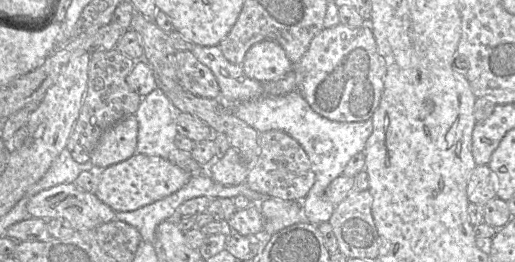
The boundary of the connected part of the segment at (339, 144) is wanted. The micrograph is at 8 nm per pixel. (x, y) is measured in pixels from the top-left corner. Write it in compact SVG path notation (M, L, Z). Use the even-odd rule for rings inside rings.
M194 45L191 52L212 71L220 88L220 99L235 116L259 133L270 130L283 131L303 147L315 173L315 183L302 201L304 219L314 225L328 222L336 205L326 198L325 191L335 178L342 175L349 160L364 151L373 131L371 119L360 122L329 120L316 113L298 91L281 96L266 95L265 83L246 76L241 65L233 64L225 58L219 45Z

